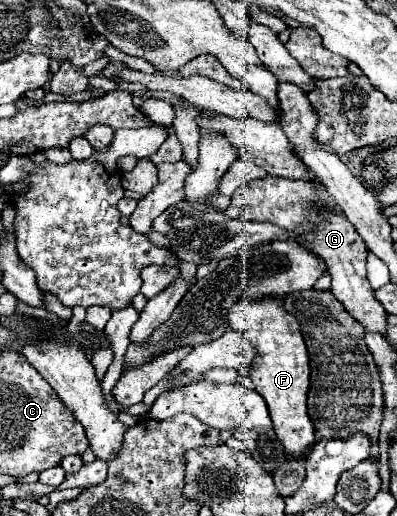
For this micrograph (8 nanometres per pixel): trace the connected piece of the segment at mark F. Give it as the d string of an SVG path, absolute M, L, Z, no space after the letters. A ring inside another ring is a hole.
M279 298L267 300L239 300L229 312L229 326L249 338L257 348L257 358L251 366L251 380L255 390L265 398L269 406L269 416L273 420L273 430L279 436L285 452L303 460L315 442L313 424L307 414L307 390L309 390L309 360L305 340L301 336L299 324L293 314L289 314Z

